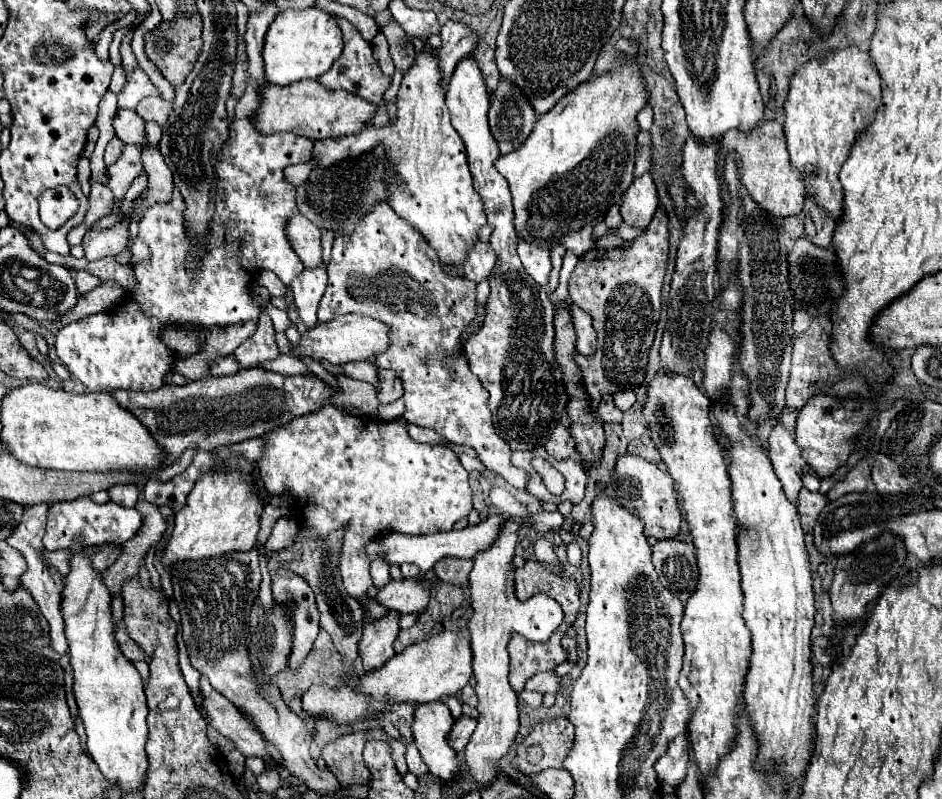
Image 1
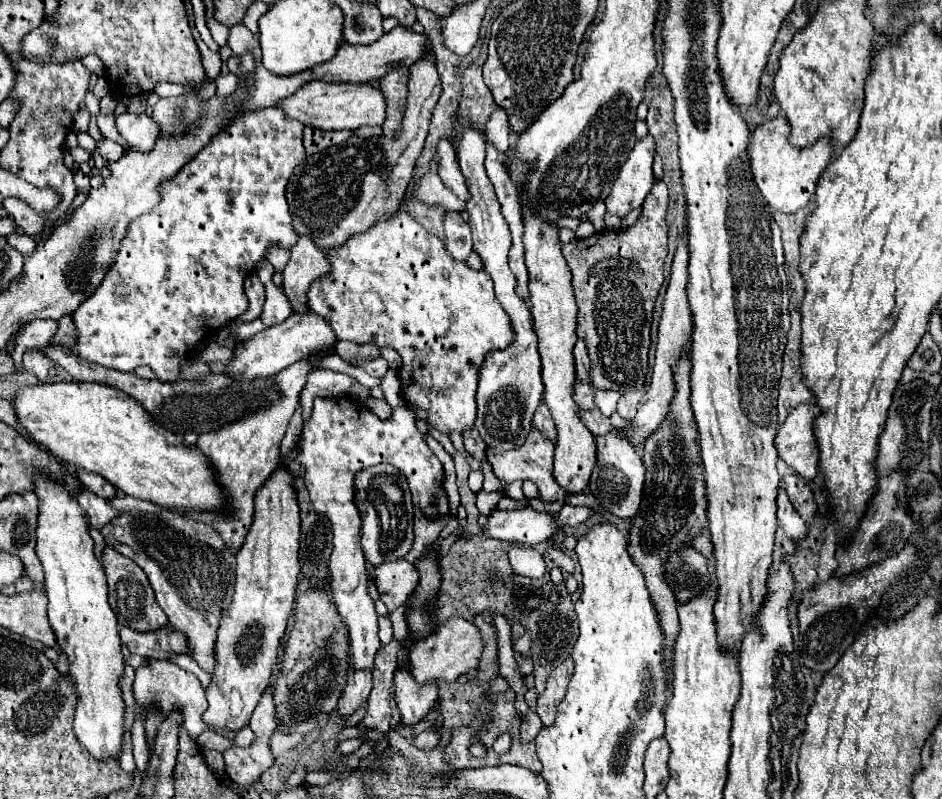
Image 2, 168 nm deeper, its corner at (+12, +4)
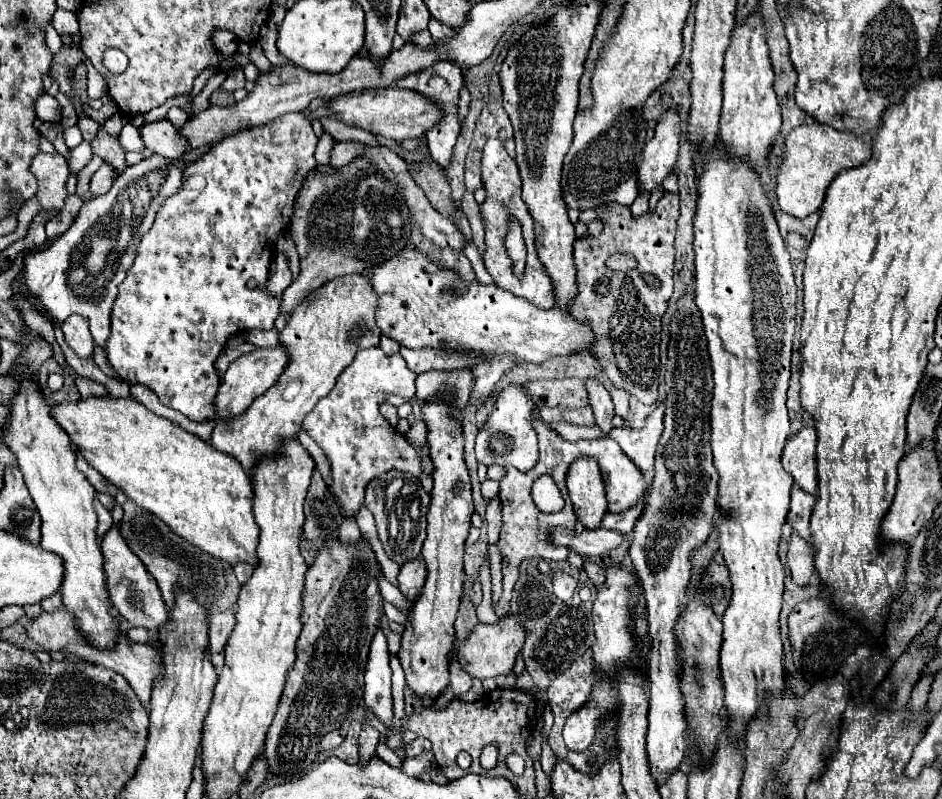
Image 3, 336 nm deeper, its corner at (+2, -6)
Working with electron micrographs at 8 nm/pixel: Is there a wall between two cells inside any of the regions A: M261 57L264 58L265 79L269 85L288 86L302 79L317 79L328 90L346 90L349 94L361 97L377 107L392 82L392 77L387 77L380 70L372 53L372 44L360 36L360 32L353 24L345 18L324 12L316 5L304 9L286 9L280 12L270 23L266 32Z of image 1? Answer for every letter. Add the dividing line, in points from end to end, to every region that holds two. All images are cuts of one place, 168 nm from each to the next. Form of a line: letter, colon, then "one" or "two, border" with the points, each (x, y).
A: two, border (337, 17), (336, 21), (342, 34), (341, 52), (319, 79)

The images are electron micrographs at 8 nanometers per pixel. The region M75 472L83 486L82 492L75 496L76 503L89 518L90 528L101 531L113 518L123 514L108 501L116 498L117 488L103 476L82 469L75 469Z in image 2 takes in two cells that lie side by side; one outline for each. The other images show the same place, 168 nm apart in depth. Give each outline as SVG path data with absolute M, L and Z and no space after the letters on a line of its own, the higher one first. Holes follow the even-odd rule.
M75 469L75 472L77 472L77 479L83 486L83 489L90 490L90 492L97 494L105 500L116 498L117 488L111 482L108 482L106 478L103 478L103 476L82 469Z
M82 489L82 492L75 496L75 500L89 518L90 528L94 530L101 531L101 528L107 526L113 518L123 514L122 511L116 510L108 500L100 498L87 489Z

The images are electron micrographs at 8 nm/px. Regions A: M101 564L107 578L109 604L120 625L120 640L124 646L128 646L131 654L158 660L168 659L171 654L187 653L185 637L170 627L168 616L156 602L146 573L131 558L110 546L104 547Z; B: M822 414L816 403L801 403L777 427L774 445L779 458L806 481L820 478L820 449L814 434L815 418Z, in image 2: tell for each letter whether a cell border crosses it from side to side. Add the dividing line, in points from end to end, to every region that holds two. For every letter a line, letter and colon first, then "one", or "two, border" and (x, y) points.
A: two, border (168, 625), (151, 631), (138, 631), (127, 625), (120, 626)
B: one

